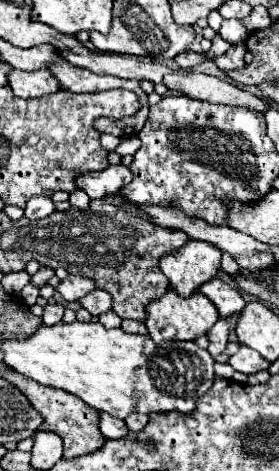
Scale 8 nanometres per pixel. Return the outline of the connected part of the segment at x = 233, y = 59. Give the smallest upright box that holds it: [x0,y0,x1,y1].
[213,47,245,71]

